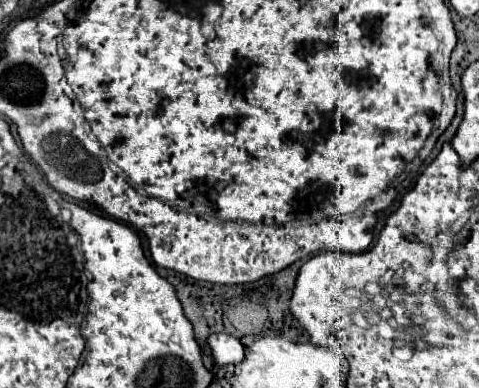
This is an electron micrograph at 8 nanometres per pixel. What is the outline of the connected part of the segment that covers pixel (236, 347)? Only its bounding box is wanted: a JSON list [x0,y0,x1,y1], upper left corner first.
[209,332,243,364]

